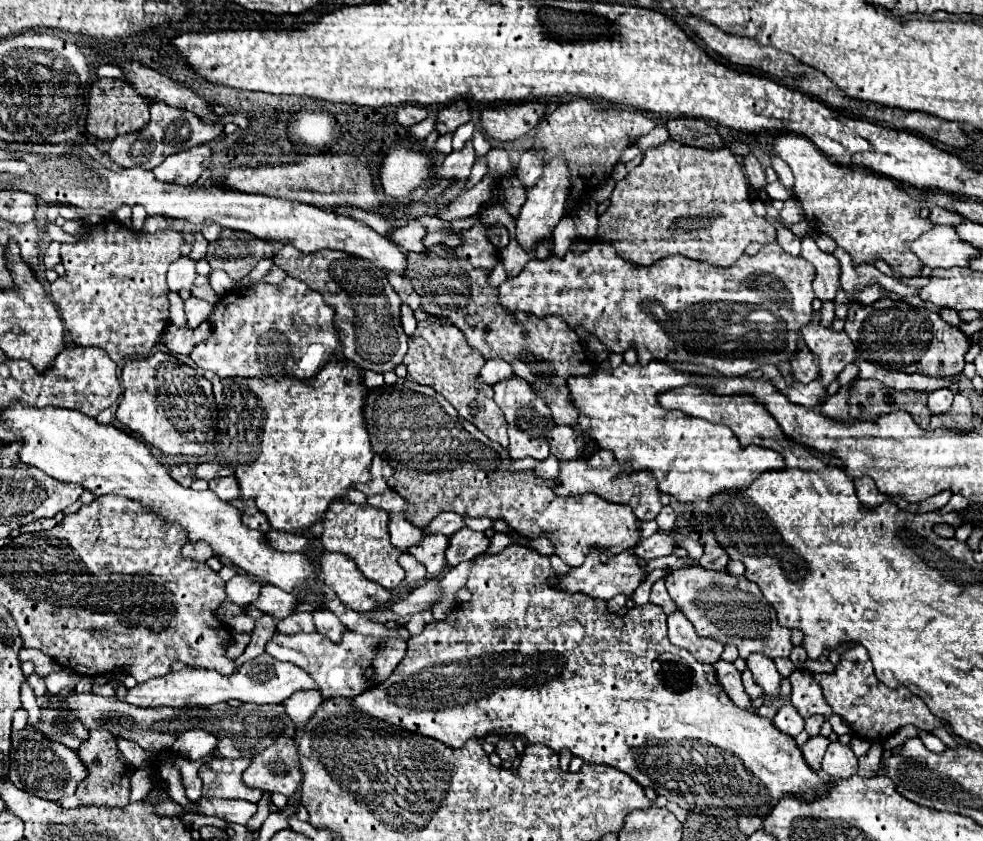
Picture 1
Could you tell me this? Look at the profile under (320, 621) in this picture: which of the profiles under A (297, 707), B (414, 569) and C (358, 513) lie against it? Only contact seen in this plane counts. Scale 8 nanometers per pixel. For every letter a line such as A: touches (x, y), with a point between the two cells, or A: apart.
A: apart
B: apart
C: apart

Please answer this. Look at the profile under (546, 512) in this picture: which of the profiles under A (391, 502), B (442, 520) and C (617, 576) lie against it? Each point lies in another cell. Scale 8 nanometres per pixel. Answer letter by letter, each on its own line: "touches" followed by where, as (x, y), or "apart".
A: touches (401, 498)
B: touches (444, 512)
C: touches (600, 557)

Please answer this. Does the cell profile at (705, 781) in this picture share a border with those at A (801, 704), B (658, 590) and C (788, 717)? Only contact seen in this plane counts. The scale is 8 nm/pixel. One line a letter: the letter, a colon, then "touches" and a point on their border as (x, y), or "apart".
A: apart
B: touches (659, 606)
C: touches (780, 729)

